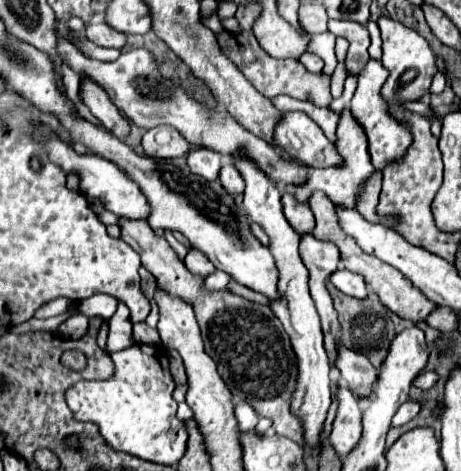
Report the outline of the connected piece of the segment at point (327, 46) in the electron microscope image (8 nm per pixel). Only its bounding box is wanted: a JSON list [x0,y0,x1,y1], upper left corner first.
[309,32,337,74]

